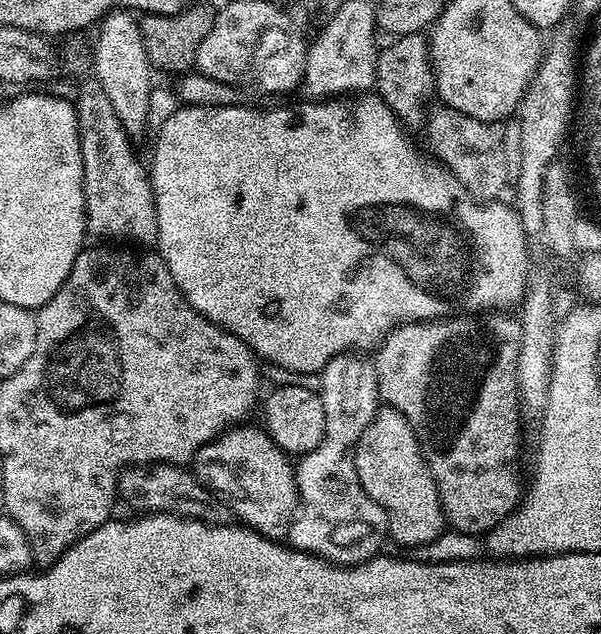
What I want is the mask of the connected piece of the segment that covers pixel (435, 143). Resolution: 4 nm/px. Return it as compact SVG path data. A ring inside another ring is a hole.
M440 102L429 107L426 113L426 129L428 128L428 144L433 148L435 157L440 160L462 182L462 186L477 201L492 202L504 187L510 184L508 167L508 148L504 144L504 136L496 124L487 124L478 118L470 118L470 114L462 114L446 103Z

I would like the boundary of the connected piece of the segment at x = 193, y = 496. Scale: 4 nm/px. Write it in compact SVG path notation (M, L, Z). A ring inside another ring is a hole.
M153 464L148 471L145 475L143 469L130 468L123 471L117 481L119 493L123 499L125 496L137 512L171 512L177 516L190 516L194 520L206 520L210 524L229 523L229 509L187 467L179 464Z

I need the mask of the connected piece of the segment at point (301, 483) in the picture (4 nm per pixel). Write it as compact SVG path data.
M367 355L336 356L319 377L318 391L326 414L326 430L320 445L299 457L295 465L300 502L287 534L291 547L298 551L312 552L323 560L345 566L372 559L383 549L380 547L388 536L386 514L382 506L362 490L356 469L356 443L382 404L376 365L364 356Z

